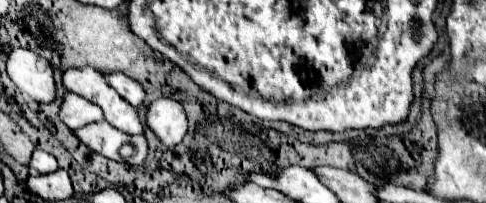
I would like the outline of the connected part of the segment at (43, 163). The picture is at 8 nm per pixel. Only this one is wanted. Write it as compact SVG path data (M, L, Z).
M35 149L29 167L31 167L33 171L41 173L41 175L47 175L47 173L57 171L57 169L59 169L59 163L57 163L57 159L55 159L51 153L47 153L47 151L43 151L43 149Z

